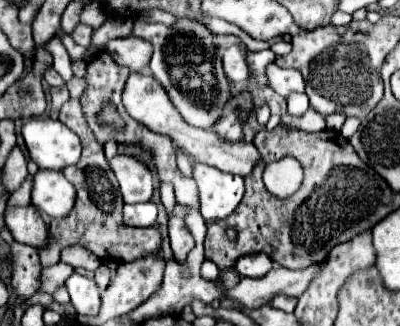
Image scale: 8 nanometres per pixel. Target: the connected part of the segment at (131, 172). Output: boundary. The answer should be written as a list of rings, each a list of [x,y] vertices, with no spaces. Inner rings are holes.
[[[116,154],[110,166],[120,182],[124,202],[148,202],[154,192],[150,168],[130,154]]]

